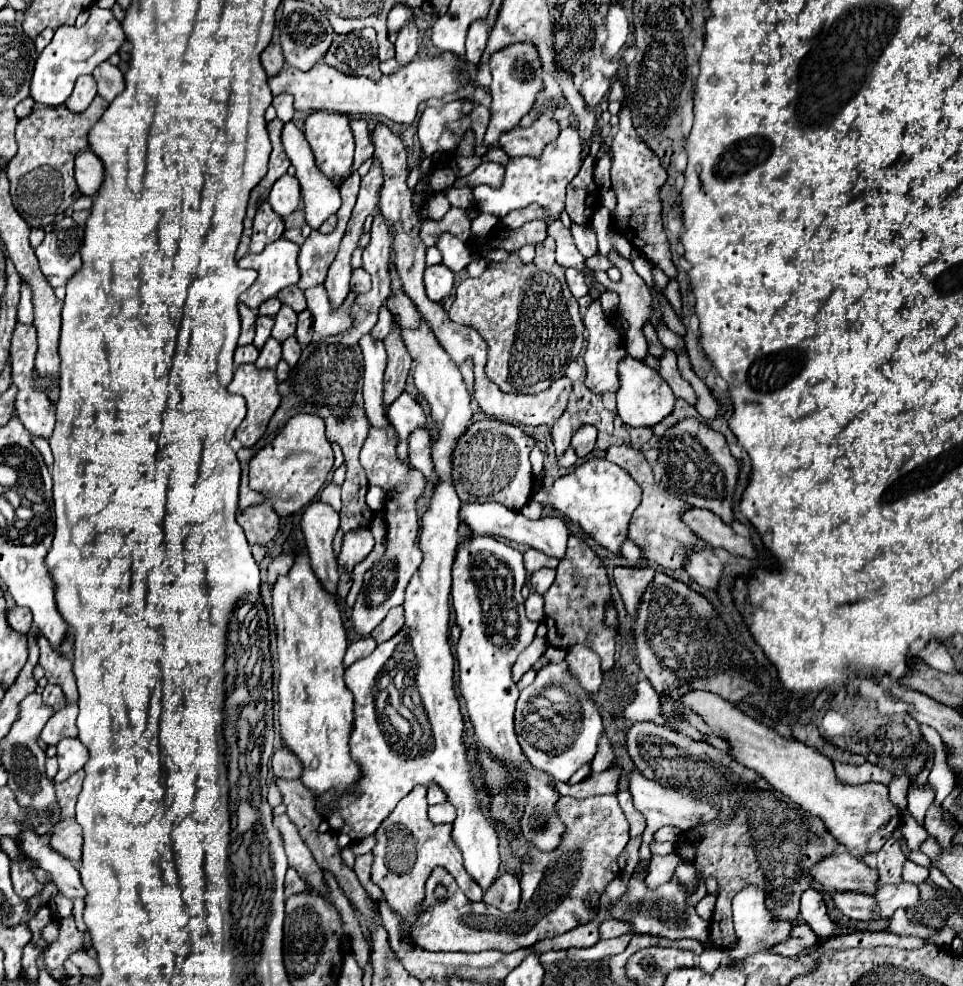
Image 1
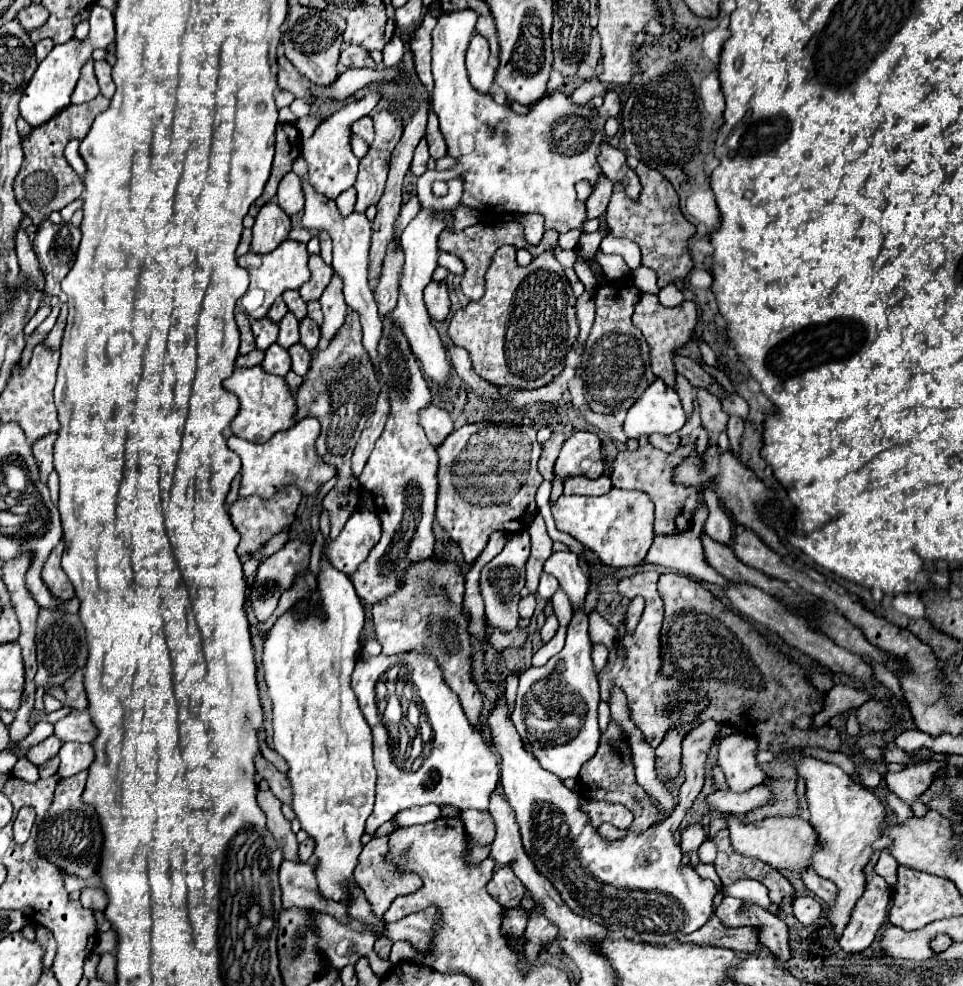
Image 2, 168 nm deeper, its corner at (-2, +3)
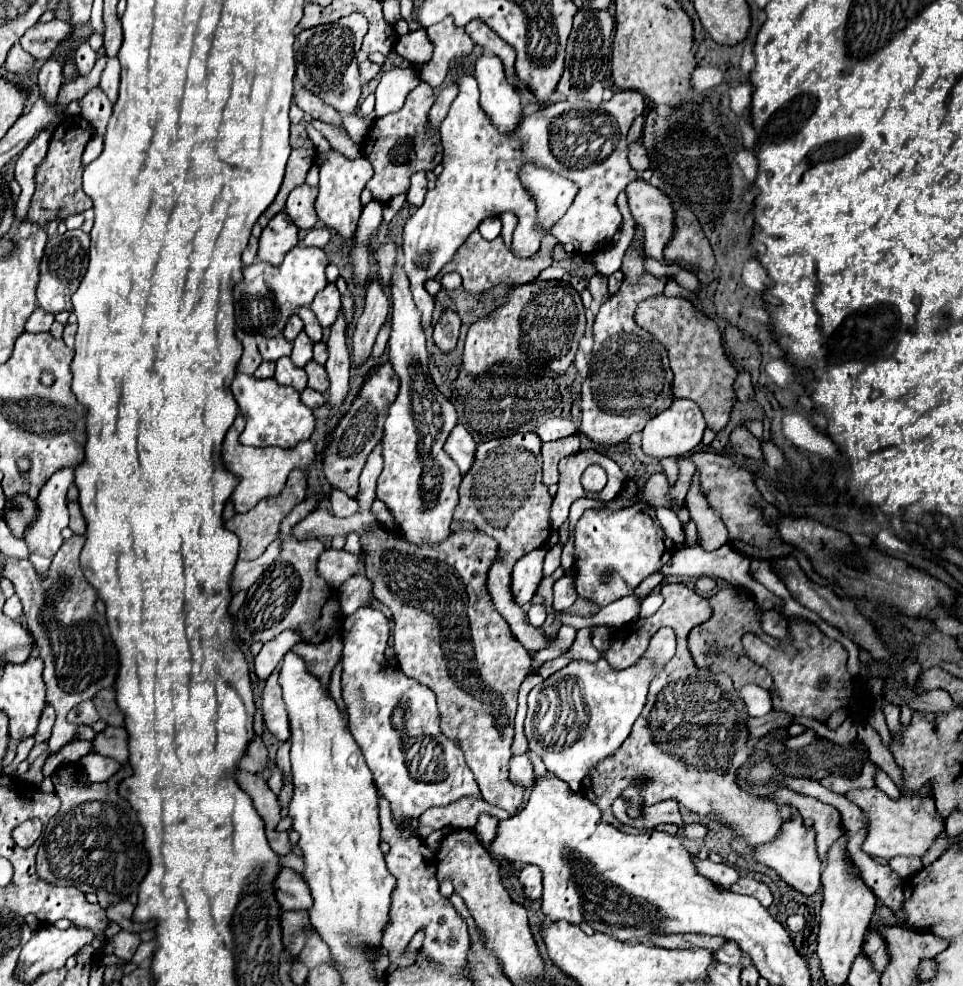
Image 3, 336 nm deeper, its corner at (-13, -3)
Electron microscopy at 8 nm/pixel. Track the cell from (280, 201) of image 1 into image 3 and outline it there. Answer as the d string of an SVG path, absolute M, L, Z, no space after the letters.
M297 186L289 198L287 198L287 206L285 212L287 216L293 220L293 224L297 228L303 230L311 230L317 222L317 212L315 212L315 198L317 198L317 188L313 186Z

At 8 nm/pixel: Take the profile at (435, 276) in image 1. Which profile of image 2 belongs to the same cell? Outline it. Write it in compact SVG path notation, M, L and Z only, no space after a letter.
M430 282L424 290L424 300L428 306L428 312L434 320L444 320L450 310L450 298L448 298L448 286L446 282Z

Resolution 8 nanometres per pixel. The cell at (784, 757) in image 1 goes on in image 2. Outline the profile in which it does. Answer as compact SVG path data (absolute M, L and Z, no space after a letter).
M792 746L774 754L774 760L786 760L794 766L796 774L806 782L806 800L810 810L810 822L818 832L820 848L814 852L814 872L832 880L838 886L838 898L830 910L830 922L836 928L836 936L844 930L850 918L850 910L864 892L864 868L874 852L872 844L884 836L884 822L888 816L882 800L866 788L862 782L848 776L840 766L824 762L820 758L804 754L802 748Z

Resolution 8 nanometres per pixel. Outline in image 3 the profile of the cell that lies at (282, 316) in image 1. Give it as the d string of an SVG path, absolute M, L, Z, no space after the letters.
M299 334L299 338L295 338L293 342L293 354L291 360L297 368L305 368L305 364L313 358L313 342L307 338L307 334Z

